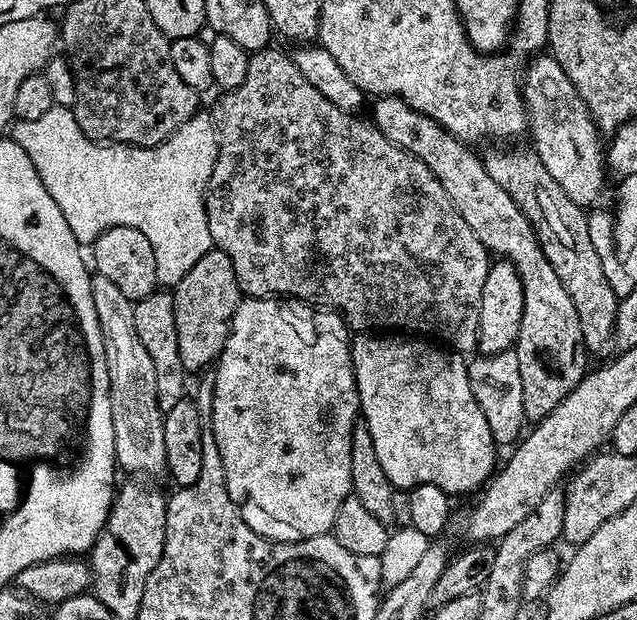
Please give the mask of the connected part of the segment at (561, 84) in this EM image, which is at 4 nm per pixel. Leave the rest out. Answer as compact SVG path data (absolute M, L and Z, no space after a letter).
M537 54L530 60L533 61L530 62L529 69L527 64L523 72L521 96L525 100L527 132L530 137L533 135L532 151L537 153L543 166L547 166L547 174L551 174L551 178L559 182L559 187L563 189L563 194L567 194L567 198L582 206L596 205L597 195L605 184L605 176L607 180L607 160L603 155L603 140L601 144L602 137L599 135L597 123L579 98L575 86L571 86L571 78L563 74L563 66L559 66L559 62L555 62L548 54Z

